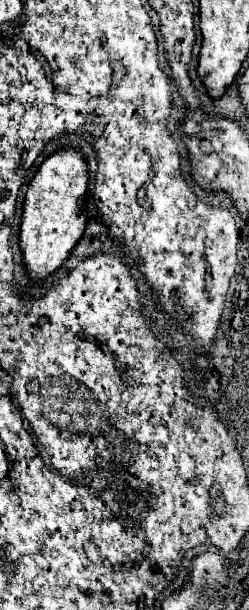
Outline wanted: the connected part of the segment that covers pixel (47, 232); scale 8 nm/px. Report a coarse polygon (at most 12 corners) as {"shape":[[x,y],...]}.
{"shape":[[64,146],[32,178],[24,264],[44,280],[88,224],[88,162]]}

